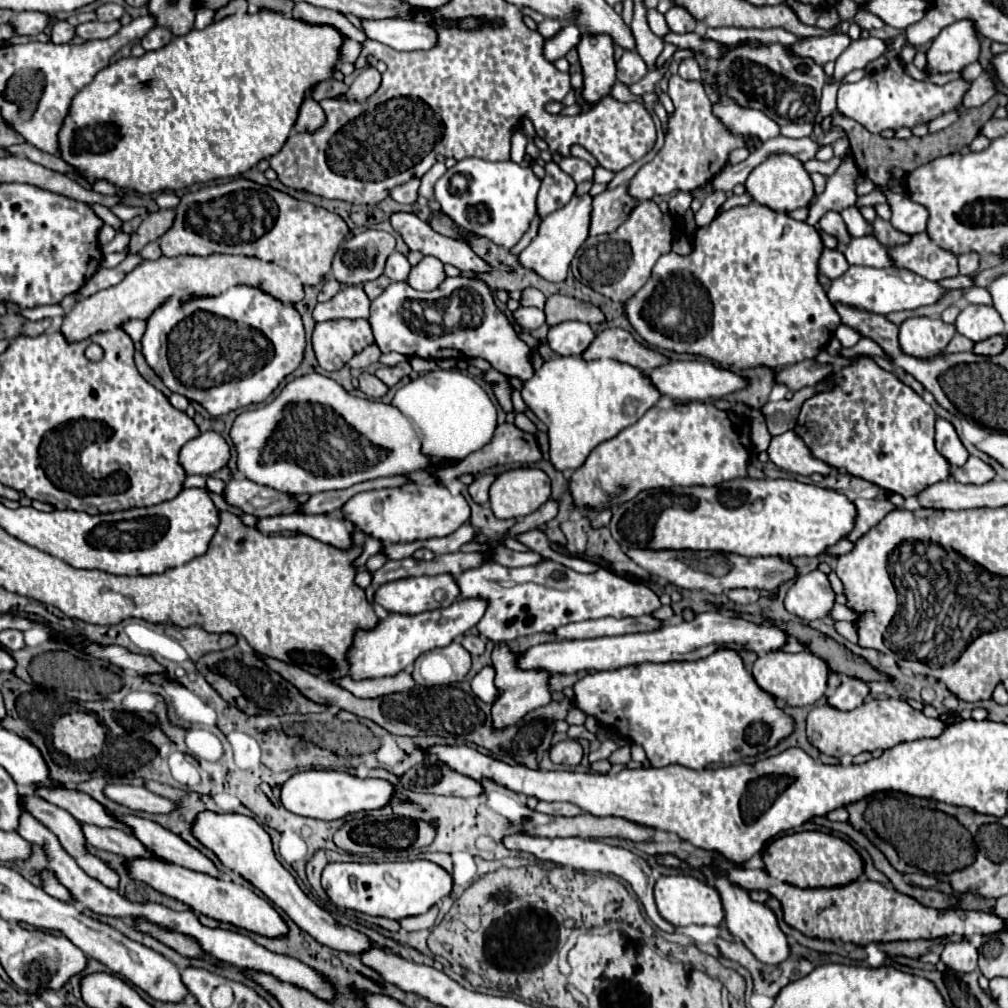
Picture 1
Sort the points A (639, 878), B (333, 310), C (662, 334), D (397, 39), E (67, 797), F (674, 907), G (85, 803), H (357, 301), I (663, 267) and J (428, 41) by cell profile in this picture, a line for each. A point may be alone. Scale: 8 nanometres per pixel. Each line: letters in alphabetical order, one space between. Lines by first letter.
A
B H
C I
D J
E G
F

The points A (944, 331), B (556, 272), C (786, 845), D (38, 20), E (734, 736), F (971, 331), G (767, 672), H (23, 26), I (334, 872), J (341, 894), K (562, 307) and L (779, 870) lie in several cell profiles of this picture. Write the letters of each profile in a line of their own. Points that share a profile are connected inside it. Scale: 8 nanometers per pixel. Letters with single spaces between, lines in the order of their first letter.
A
B
C L
D H
E
F
G
I J
K

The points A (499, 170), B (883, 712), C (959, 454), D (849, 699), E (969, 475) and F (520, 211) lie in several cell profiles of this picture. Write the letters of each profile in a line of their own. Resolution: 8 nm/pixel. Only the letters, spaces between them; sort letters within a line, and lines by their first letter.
A F
B
C
D
E

